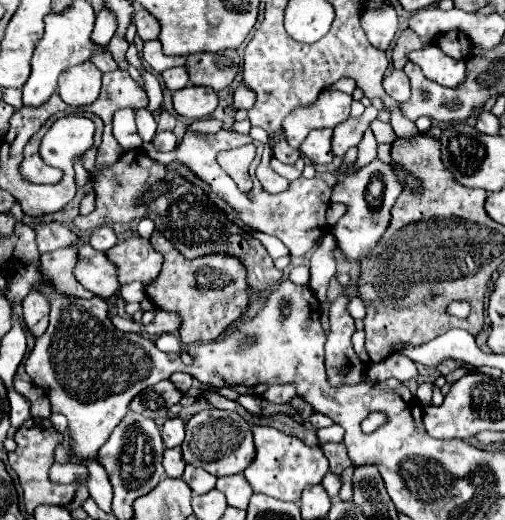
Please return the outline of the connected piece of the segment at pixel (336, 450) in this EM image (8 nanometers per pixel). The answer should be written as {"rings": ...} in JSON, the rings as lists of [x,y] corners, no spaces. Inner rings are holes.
{"rings":[[[328,442],[328,444],[322,444],[322,450],[324,450],[326,458],[330,460],[330,472],[342,474],[348,466],[352,466],[352,460],[348,458],[348,454],[344,450],[344,444]]]}

